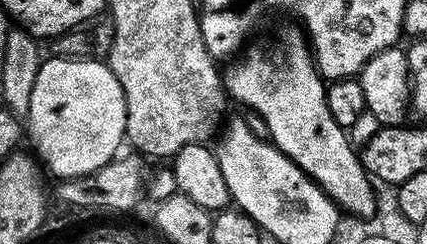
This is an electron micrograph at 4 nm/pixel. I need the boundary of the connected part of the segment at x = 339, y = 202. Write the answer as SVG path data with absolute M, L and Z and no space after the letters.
M300 28L285 29L266 49L248 49L240 54L238 65L224 70L226 94L261 116L269 132L268 140L279 152L290 157L339 210L356 217L372 218L377 212L374 182L365 172L350 134L341 129L339 123L331 119L331 111L327 111L326 82L317 71L304 32Z

